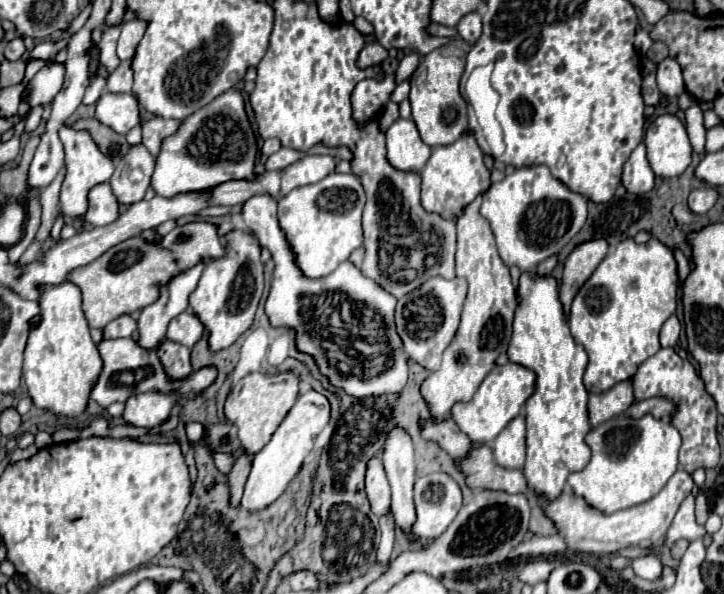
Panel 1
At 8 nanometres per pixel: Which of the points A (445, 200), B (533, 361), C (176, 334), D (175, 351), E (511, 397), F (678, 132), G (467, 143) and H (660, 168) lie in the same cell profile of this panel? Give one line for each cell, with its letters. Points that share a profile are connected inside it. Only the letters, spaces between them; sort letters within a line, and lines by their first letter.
A G
B
C
D
E
F H

